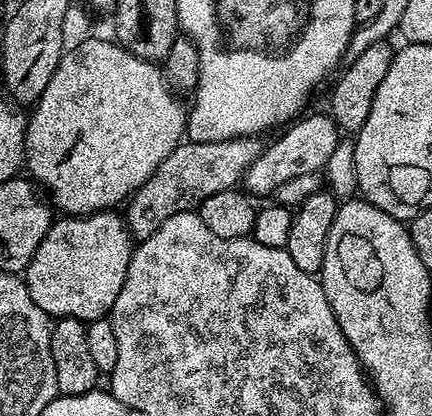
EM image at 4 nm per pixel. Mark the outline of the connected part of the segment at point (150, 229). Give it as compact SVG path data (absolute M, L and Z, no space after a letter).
M256 136L231 138L221 142L184 140L158 164L154 176L142 184L131 198L127 199L126 225L133 239L143 240L154 236L170 216L187 210L195 211L214 192L230 190L241 185L244 173L254 164L262 149L261 139Z

